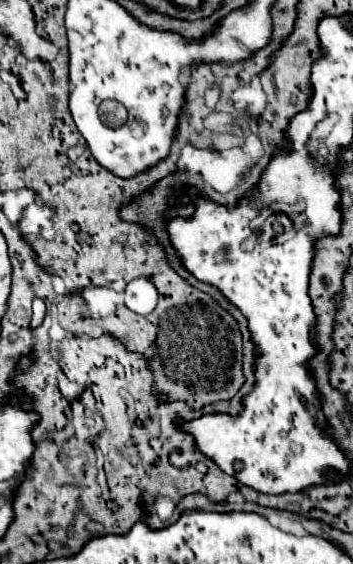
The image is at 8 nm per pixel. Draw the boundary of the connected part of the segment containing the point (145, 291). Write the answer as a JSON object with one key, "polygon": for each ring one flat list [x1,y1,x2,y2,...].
{"polygon":[[135,278,127,284,125,306,137,314,149,314,157,306,159,292,151,278]]}

